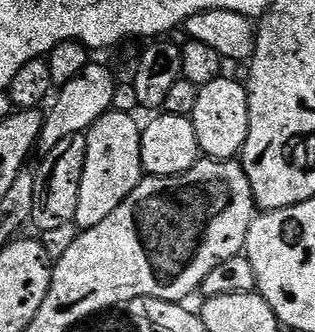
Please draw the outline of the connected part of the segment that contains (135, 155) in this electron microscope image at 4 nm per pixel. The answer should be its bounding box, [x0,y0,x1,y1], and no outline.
[73,112,144,230]

